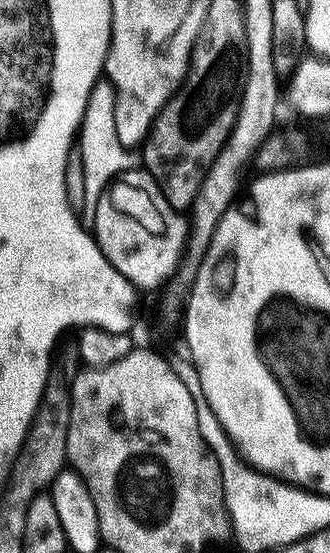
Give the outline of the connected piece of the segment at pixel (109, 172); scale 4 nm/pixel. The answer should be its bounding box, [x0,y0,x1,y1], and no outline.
[77,78,141,226]

